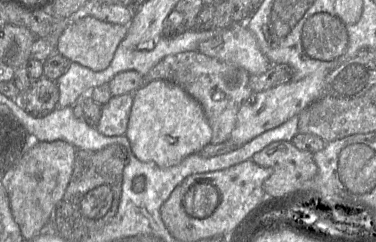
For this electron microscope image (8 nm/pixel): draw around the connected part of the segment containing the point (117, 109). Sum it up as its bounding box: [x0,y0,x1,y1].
[96,94,133,136]

